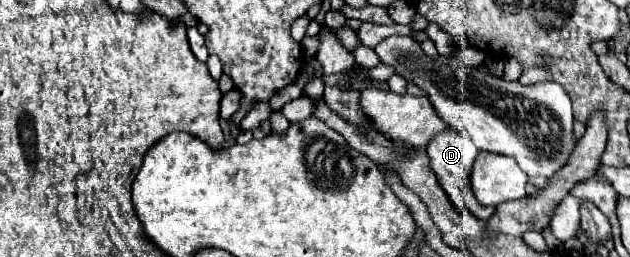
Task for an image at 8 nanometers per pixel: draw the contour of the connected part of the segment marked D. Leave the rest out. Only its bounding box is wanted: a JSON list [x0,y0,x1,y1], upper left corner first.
[427,130,495,220]

